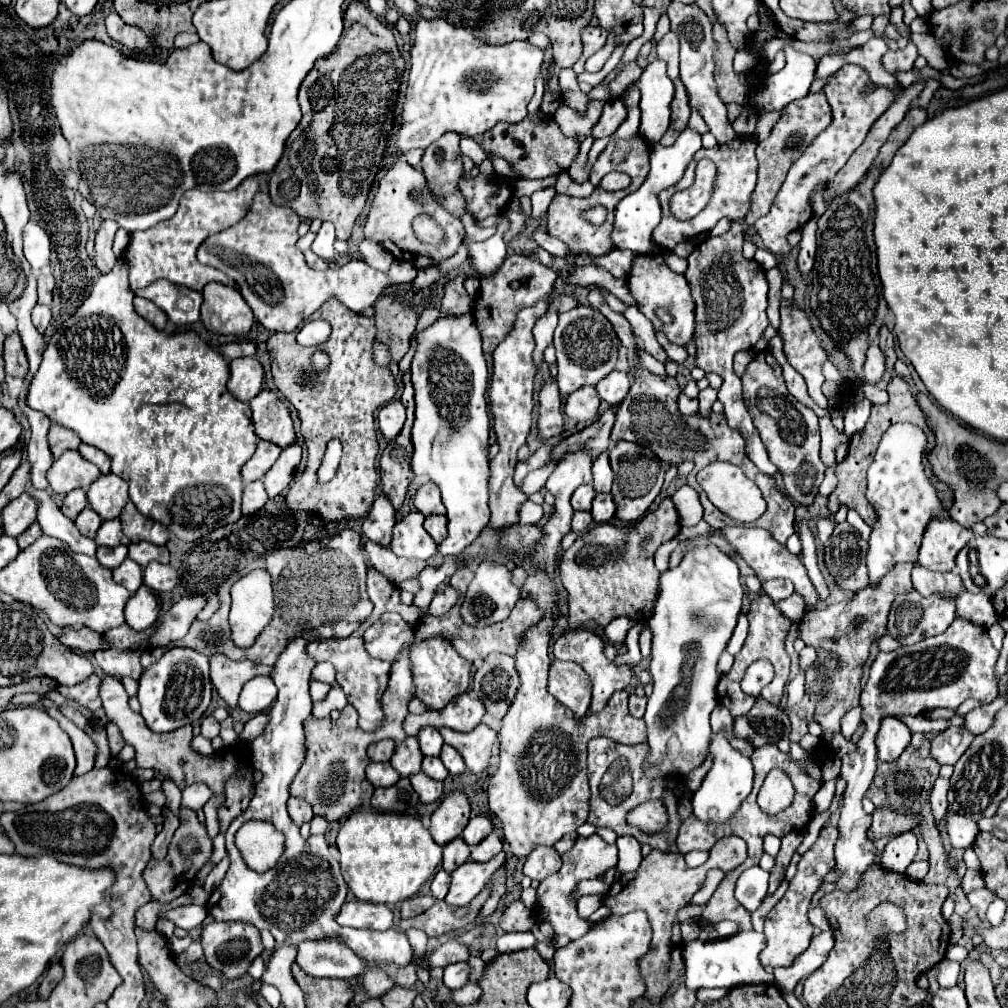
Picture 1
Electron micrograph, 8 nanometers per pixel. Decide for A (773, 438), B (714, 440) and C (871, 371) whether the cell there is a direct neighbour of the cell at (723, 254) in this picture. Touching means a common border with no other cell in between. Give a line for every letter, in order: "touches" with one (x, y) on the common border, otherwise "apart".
A: touches (756, 427)
B: touches (744, 442)
C: apart

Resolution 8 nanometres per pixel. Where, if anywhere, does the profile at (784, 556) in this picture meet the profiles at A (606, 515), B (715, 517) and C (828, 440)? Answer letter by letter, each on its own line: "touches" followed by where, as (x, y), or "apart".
A: apart
B: touches (734, 526)
C: apart

